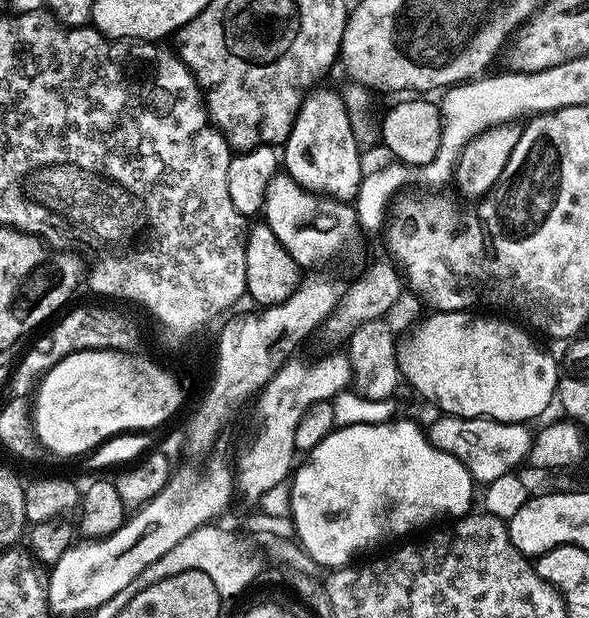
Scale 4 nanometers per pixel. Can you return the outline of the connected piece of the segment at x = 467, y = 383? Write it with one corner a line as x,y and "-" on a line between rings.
432,311
431,316
427,316
415,329
411,332
411,337
407,341
398,345
397,351
399,354
399,371
402,379
407,380
413,387
419,391
418,395
424,400
433,400
439,406
440,413
449,416
464,416
465,418
485,418
486,420
500,420
506,424
522,424
531,422
534,416
539,416
547,407
550,406
551,400
556,399
561,373
555,365
555,360
547,352
542,352
535,345
536,337
532,335
526,327
520,326
518,323
512,322
507,318
491,318
495,320
486,320
486,315
470,312
437,312

